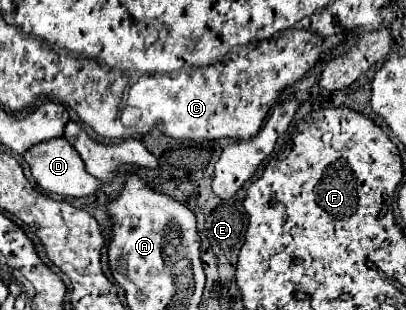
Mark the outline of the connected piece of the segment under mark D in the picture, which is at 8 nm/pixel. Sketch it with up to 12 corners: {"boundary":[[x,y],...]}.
{"boundary":[[64,137],[22,157],[46,193],[86,197],[100,179]]}

